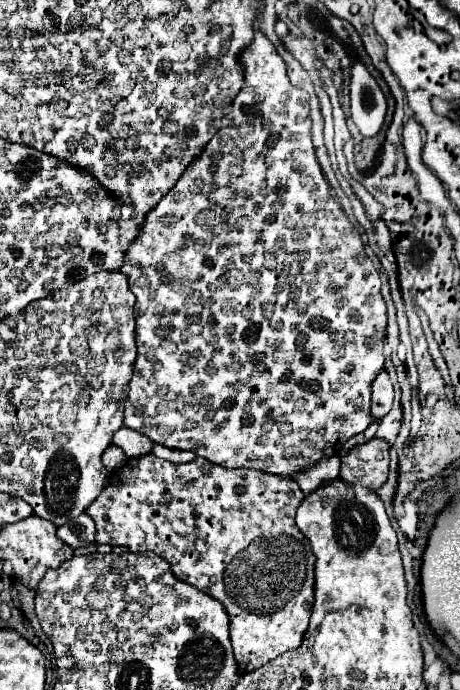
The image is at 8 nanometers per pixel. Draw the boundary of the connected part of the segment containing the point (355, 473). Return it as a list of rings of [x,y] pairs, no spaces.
[[[379,438],[353,448],[341,458],[341,480],[347,484],[363,484],[371,490],[379,490],[387,482],[387,472],[389,444]]]

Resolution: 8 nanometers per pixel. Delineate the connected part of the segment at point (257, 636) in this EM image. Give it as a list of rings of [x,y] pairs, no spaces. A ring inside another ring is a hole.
[[[145,454],[141,458],[129,458],[121,468],[117,468],[117,472],[111,472],[107,488],[85,508],[85,514],[89,514],[95,522],[95,528],[97,528],[95,542],[97,544],[125,546],[131,552],[153,552],[169,562],[175,578],[189,582],[189,584],[197,586],[199,590],[207,592],[209,596],[213,596],[215,600],[219,600],[223,604],[225,612],[229,614],[229,622],[231,622],[229,632],[231,632],[235,660],[237,660],[241,672],[253,672],[253,670],[261,668],[263,664],[271,662],[273,658],[285,654],[287,650],[299,648],[303,642],[303,634],[309,626],[309,616],[311,616],[313,596],[315,596],[313,594],[315,556],[313,556],[309,540],[301,534],[301,530],[295,524],[295,512],[297,512],[299,504],[303,502],[303,498],[305,498],[305,494],[301,492],[299,484],[295,480],[285,480],[283,476],[265,476],[265,472],[255,472],[255,470],[247,470],[247,468],[227,470],[217,464],[209,464],[209,460],[203,460],[203,458],[195,458],[193,462],[187,462],[187,464],[171,464],[167,460],[157,458],[155,454]]]

